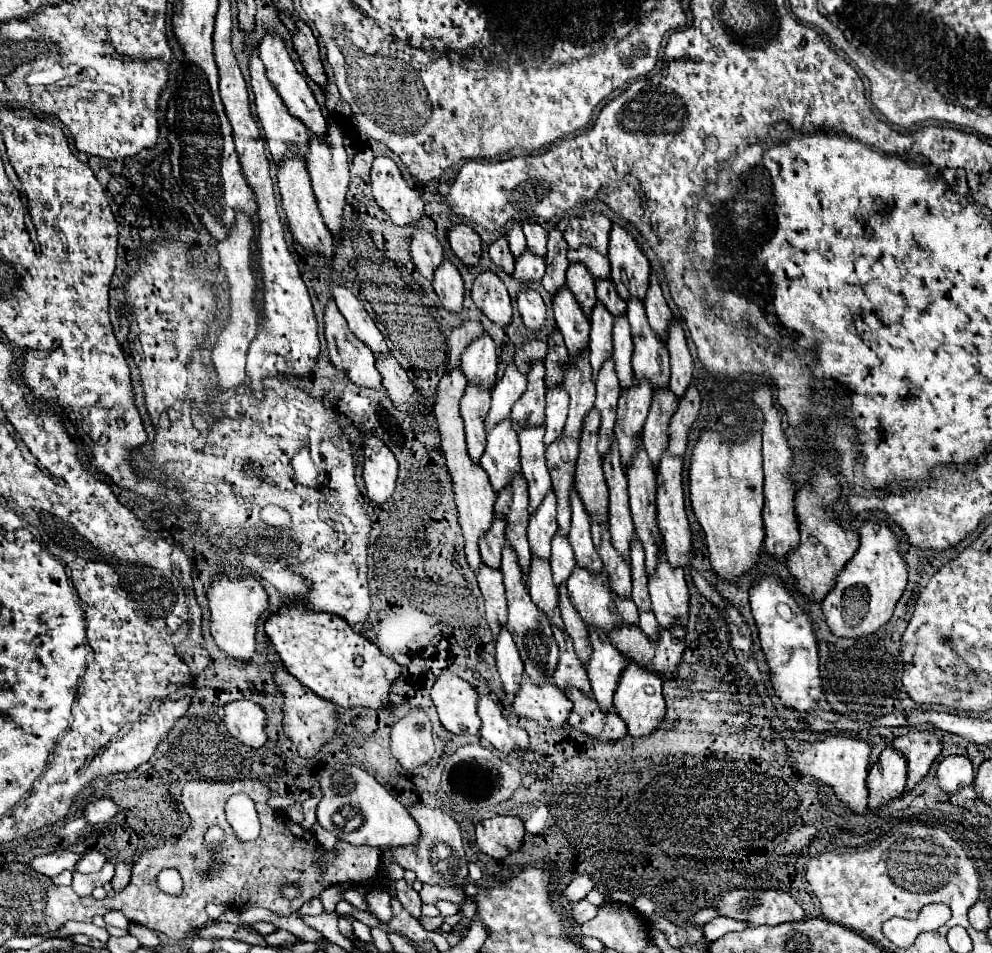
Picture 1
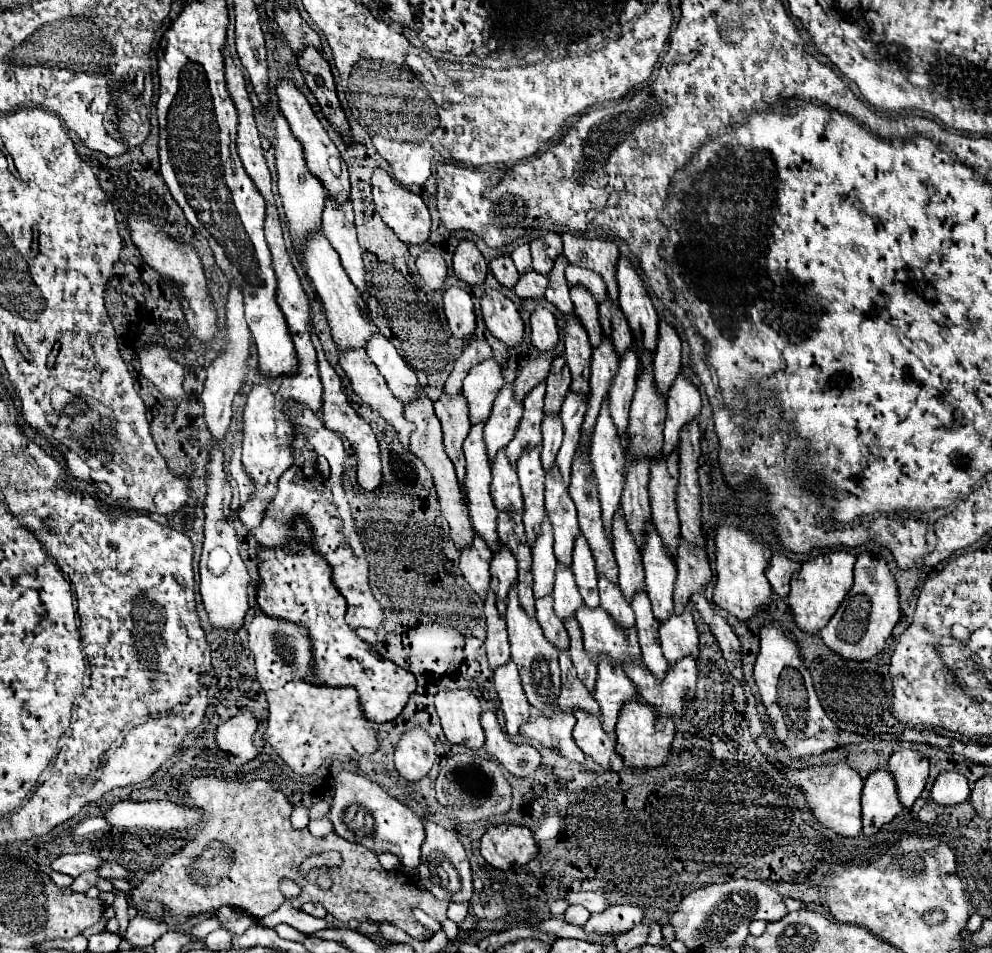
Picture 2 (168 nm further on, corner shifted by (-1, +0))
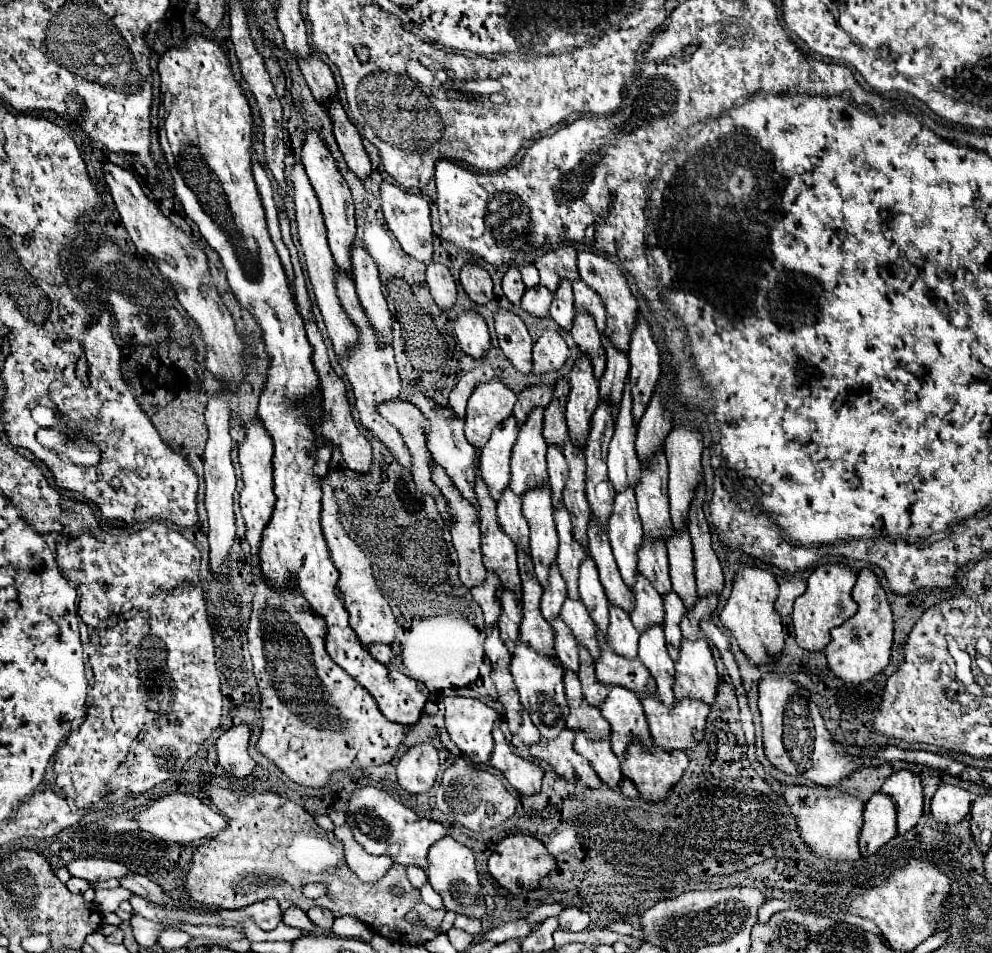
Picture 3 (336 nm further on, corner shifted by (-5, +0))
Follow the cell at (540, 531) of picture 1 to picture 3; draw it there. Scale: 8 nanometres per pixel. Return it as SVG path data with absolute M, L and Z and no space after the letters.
M553 563L551 575L549 575L549 587L543 591L543 597L541 597L541 613L549 623L559 617L565 597L567 597L565 581L557 569L557 563Z

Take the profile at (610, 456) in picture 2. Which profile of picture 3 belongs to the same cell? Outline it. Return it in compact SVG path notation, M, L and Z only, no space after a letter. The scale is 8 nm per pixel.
M633 489L617 493L613 503L613 515L609 517L609 541L617 559L621 577L629 589L633 589L633 577L637 577L637 549L641 549L643 529L637 513Z

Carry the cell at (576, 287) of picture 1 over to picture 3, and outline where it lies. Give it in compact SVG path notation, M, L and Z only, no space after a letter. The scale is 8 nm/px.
M577 313L571 335L581 349L581 355L587 355L591 359L595 377L601 379L601 375L605 371L605 349L601 345L601 335L595 329L593 317L589 313Z

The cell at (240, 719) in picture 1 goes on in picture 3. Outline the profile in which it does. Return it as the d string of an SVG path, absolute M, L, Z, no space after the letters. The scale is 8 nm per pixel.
M237 725L237 727L231 727L229 731L225 731L215 743L221 767L237 779L249 777L249 773L255 767L255 761L247 753L249 735L251 735L251 731L247 725Z

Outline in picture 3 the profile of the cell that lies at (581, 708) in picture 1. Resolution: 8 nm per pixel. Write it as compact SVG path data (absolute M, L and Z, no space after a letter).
M577 731L575 751L587 761L591 761L589 765L593 767L593 771L599 775L599 779L605 785L609 785L611 789L617 789L621 785L623 781L621 761L617 761L615 753L611 751L609 741L591 741L585 737L585 733Z

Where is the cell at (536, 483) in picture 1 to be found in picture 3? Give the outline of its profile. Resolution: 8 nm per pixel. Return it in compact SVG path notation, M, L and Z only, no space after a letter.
M539 487L523 495L523 515L531 529L531 557L535 565L535 575L541 587L547 585L549 565L557 557L557 529L553 525L553 505L549 487Z

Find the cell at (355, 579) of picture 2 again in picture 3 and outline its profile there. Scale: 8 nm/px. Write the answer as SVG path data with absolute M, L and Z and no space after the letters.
M349 537L349 543L327 543L331 559L335 561L335 567L339 571L339 581L337 581L337 591L339 597L349 613L349 625L353 627L359 643L363 647L369 647L373 643L385 643L391 645L393 637L399 629L395 615L391 613L389 603L385 601L385 597L379 593L373 573L371 573L371 563L367 559L367 555L359 549L359 545Z

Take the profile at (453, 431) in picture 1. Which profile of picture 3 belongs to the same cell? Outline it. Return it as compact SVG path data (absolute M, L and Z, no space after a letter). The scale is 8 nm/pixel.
M487 573L485 583L471 589L473 599L483 609L487 633L489 633L489 629L493 629L497 625L497 617L501 615L501 589L503 589L503 585L495 573Z

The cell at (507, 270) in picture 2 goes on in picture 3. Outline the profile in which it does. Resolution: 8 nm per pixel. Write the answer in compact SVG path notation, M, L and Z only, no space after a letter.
M511 267L511 269L505 273L505 277L503 277L503 293L505 293L505 297L507 297L515 307L519 307L519 301L521 301L523 293L525 293L525 285L523 285L523 281L521 281L521 273L519 273L517 267Z

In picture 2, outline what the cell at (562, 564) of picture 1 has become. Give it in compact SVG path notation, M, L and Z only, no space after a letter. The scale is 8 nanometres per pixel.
M557 565L555 571L555 587L553 587L553 599L555 599L555 613L561 619L573 617L575 609L581 607L583 599L579 595L579 589L575 585L575 577L571 567L567 565Z

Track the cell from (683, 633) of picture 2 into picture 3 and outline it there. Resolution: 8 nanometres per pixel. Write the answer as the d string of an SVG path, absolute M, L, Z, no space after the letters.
M699 637L697 641L683 639L679 659L675 663L675 699L693 697L697 701L705 701L713 705L717 695L719 675L715 669L715 661L707 639Z

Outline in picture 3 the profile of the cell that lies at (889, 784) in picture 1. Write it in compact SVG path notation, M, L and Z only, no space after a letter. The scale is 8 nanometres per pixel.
M875 793L863 813L863 829L859 833L859 851L861 857L871 857L883 847L889 839L897 833L897 809L891 797L885 797L883 793Z

